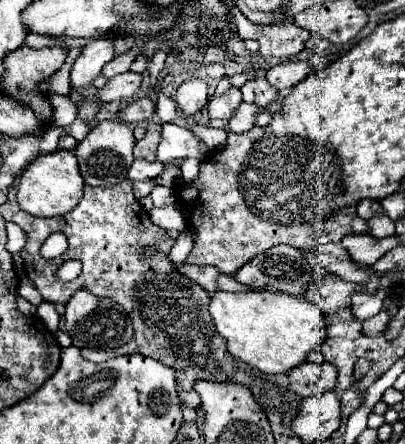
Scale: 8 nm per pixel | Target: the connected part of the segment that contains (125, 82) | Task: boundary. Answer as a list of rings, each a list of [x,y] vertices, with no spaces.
[[[134,72],[118,74],[110,78],[104,88],[98,90],[94,100],[98,100],[100,104],[110,104],[114,100],[128,100],[130,96],[136,94],[136,90],[140,88],[140,82],[142,82],[140,74],[134,74]]]

